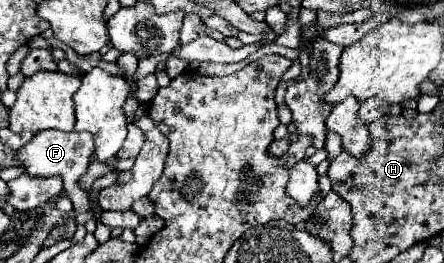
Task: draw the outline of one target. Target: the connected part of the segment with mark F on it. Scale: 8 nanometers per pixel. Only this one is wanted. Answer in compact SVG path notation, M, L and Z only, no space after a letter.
M50 129L50 131L36 133L30 143L26 143L24 147L20 147L16 151L16 159L24 167L24 173L30 175L30 177L52 177L52 175L60 175L64 179L64 191L66 191L68 199L72 201L74 211L76 213L86 213L86 211L92 211L94 207L92 207L90 195L78 187L78 175L86 173L92 149L94 147L92 147L90 133L78 133L78 131L64 133L64 131Z

